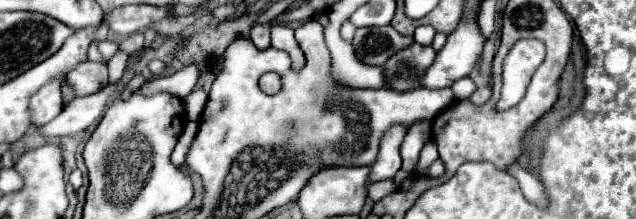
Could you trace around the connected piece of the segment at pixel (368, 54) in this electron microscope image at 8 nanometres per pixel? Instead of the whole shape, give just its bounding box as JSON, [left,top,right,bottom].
[353,25,413,65]

